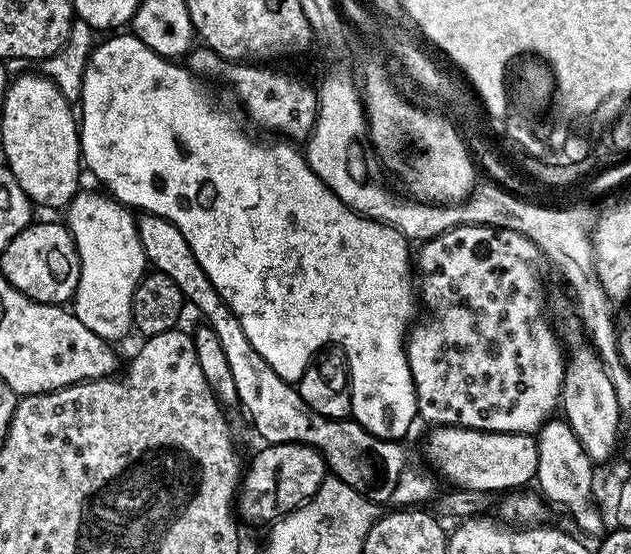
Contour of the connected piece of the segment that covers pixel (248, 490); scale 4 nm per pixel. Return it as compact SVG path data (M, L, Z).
M291 442L290 444L264 444L261 447L261 450L253 456L252 463L249 466L247 463L246 469L243 471L242 481L239 483L238 493L234 499L234 506L243 521L245 518L248 522L272 524L281 515L296 510L315 496L326 477L326 467L324 457L313 446L303 446Z

